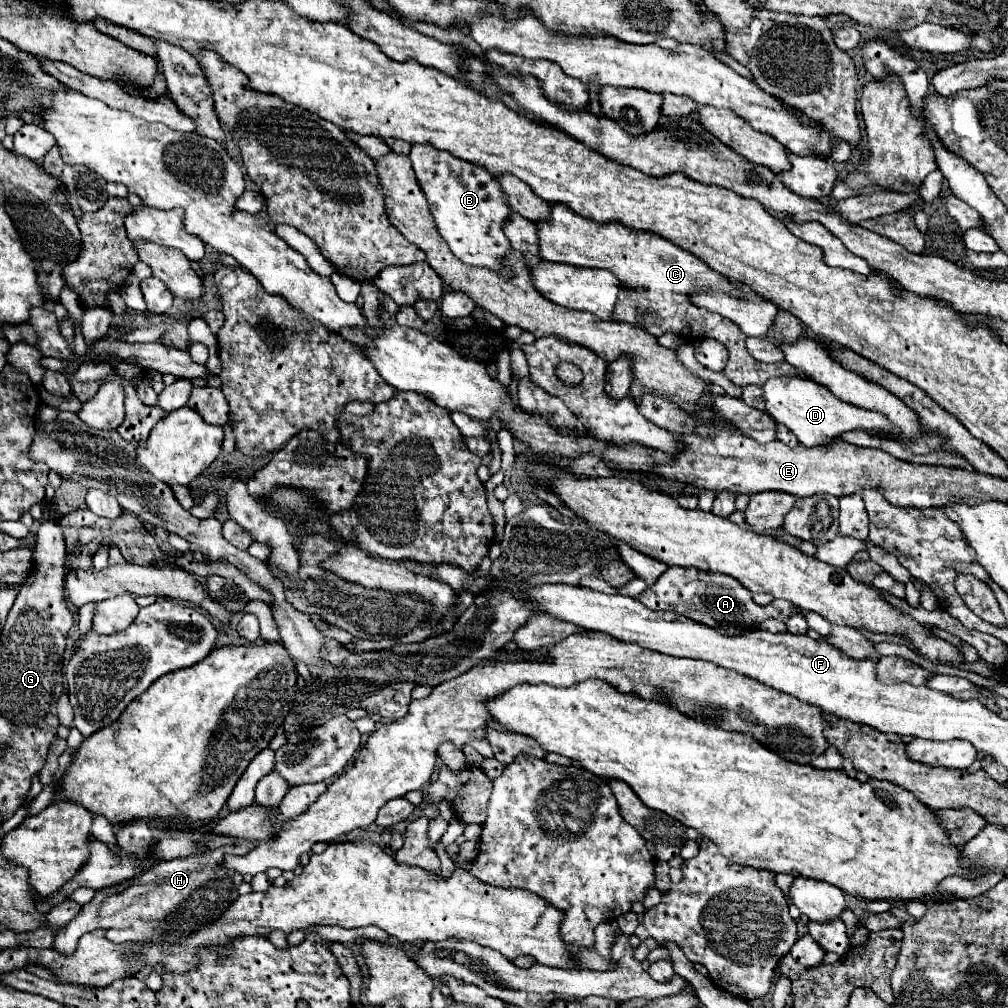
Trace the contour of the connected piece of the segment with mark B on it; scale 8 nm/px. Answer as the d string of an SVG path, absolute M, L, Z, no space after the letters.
M430 144L412 146L410 160L416 180L428 200L436 228L448 242L452 254L468 266L482 266L502 276L510 276L504 258L512 246L508 244L502 226L504 220L512 216L512 210L508 208L508 200L504 200L504 192L500 192L496 178L484 168L458 160L448 152L432 148Z

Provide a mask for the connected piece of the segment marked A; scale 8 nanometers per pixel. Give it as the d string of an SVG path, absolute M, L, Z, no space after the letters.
M670 566L656 580L656 584L648 586L638 596L638 602L642 602L646 608L652 608L652 610L672 610L680 616L688 616L690 620L696 620L698 624L720 628L720 632L724 632L726 636L736 632L756 630L768 618L778 618L786 622L790 616L800 612L800 608L796 608L794 604L788 604L786 600L772 600L768 606L758 606L752 600L752 592L748 592L740 582L724 574L712 574L712 584L708 584L708 574L704 580L690 580L686 576L686 570L680 566Z

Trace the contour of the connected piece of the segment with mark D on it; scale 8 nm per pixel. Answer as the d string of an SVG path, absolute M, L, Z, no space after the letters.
M770 378L762 386L762 394L766 400L768 414L774 416L776 422L784 424L802 446L814 448L814 446L828 446L834 440L838 440L844 432L864 430L874 438L888 440L888 438L900 438L900 430L890 424L880 412L864 410L852 404L846 404L838 400L826 386L816 384L810 378Z

